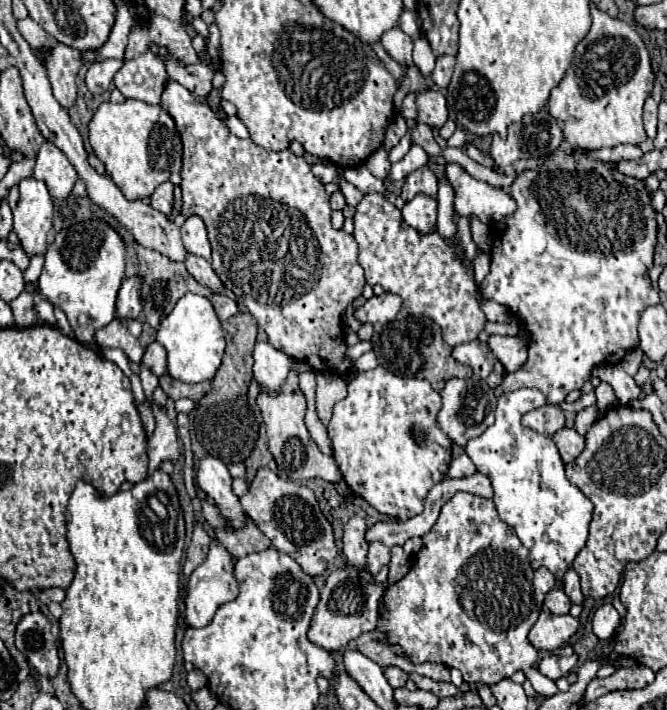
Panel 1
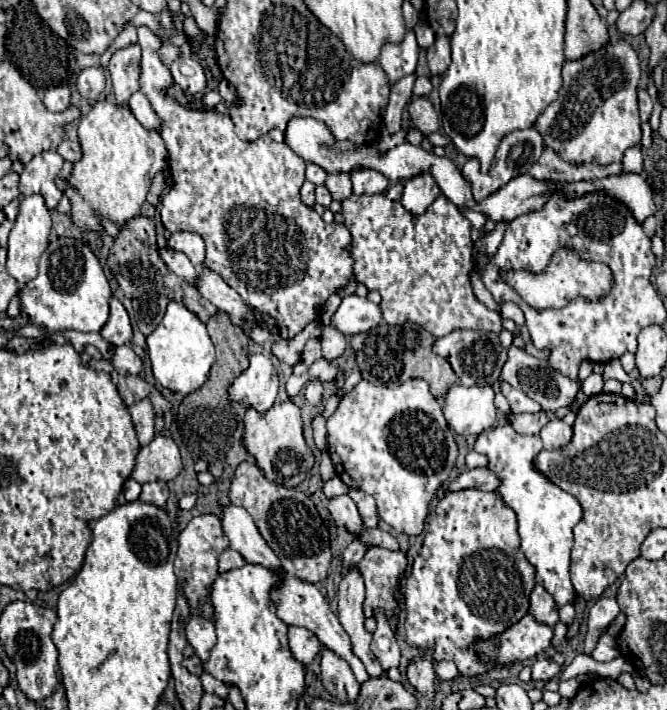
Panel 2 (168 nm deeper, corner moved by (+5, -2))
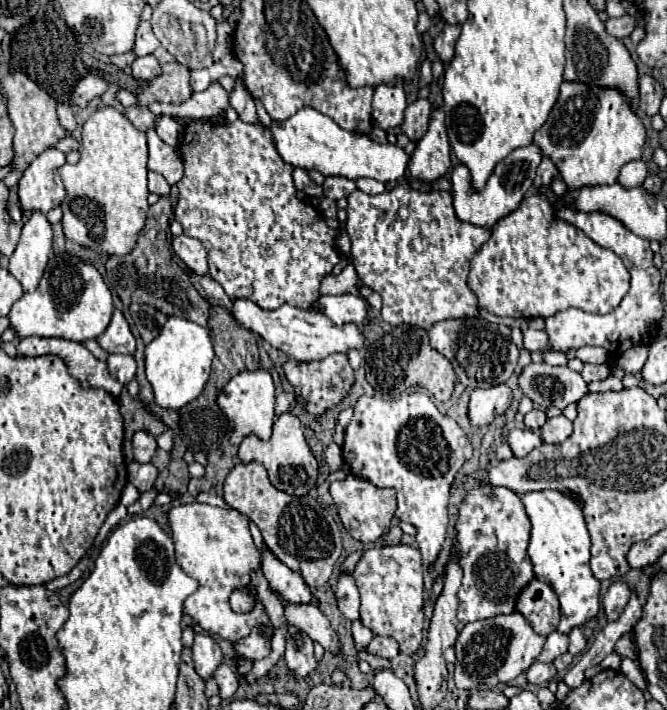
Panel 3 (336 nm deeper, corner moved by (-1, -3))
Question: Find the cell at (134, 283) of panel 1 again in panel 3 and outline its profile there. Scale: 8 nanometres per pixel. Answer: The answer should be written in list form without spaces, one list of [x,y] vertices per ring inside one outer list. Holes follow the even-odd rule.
[[[116,308],[114,316],[106,328],[106,332],[98,338],[98,344],[108,354],[134,354],[136,350],[136,338],[124,318],[124,314]]]

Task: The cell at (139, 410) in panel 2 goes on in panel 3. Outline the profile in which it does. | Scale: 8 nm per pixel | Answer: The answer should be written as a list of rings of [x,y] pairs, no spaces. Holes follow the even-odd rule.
[[[134,432],[132,436],[132,448],[134,448],[134,460],[138,462],[150,462],[156,452],[156,438],[150,432]]]

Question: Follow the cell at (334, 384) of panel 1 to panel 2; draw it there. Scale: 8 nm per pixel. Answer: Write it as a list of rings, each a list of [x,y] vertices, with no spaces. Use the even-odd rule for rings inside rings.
[[[322,415],[314,417],[314,443],[320,451],[326,451],[328,441],[326,441],[326,419]]]

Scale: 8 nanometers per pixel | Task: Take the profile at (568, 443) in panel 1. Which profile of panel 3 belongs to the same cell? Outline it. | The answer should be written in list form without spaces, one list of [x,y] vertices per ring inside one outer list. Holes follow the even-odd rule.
[[[566,416],[548,418],[542,426],[542,440],[546,444],[562,444],[572,434],[572,422]]]

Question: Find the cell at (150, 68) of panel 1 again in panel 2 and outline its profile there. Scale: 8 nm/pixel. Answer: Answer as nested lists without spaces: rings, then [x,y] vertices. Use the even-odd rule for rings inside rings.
[[[128,45],[124,49],[114,51],[108,63],[110,75],[112,75],[112,85],[114,85],[114,95],[116,103],[124,109],[128,109],[128,99],[132,93],[136,93],[138,79],[140,79],[140,45]]]

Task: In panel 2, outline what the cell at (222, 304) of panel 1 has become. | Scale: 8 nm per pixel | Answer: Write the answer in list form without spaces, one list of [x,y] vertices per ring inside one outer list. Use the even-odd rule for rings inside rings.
[[[136,215],[132,219],[128,219],[122,227],[118,237],[114,239],[114,245],[110,247],[108,259],[106,259],[112,275],[118,279],[118,285],[122,289],[122,293],[126,297],[140,297],[142,293],[156,293],[156,295],[164,295],[170,301],[182,301],[182,305],[186,309],[192,309],[192,313],[196,313],[196,317],[200,317],[202,323],[206,323],[218,309],[206,301],[206,299],[198,299],[198,289],[188,285],[186,281],[182,281],[178,275],[174,275],[172,271],[168,271],[168,267],[164,265],[164,261],[160,259],[158,253],[158,245],[156,245],[156,229],[154,229],[154,219],[150,217],[142,217]]]

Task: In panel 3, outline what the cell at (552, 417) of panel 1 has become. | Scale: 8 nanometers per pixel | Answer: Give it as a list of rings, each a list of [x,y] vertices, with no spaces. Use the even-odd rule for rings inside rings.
[[[538,408],[532,410],[532,412],[528,412],[524,416],[524,426],[530,428],[530,430],[540,430],[544,422],[546,422],[546,412],[544,410],[538,410]]]

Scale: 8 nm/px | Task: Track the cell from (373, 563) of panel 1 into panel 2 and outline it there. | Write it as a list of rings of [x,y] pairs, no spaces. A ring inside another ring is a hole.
[[[370,547],[364,559],[358,565],[358,571],[366,585],[366,601],[364,615],[374,617],[376,609],[386,613],[390,621],[394,615],[400,615],[400,603],[394,597],[400,575],[408,567],[408,555],[404,551],[388,551],[382,547]]]

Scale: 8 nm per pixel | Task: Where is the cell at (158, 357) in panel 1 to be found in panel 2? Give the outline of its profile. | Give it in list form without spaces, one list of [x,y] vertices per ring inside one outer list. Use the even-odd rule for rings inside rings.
[[[122,345],[114,349],[112,355],[112,365],[120,375],[138,375],[142,371],[142,361],[140,357],[132,351],[130,345]]]

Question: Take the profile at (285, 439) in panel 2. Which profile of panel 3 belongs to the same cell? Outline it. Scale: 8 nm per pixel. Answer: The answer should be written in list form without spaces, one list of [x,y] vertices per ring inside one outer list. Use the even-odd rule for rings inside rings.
[[[284,412],[276,418],[270,440],[262,440],[254,434],[246,436],[238,448],[238,456],[242,462],[260,462],[268,470],[270,482],[286,494],[304,496],[316,484],[316,458],[304,438],[302,422],[292,412]]]

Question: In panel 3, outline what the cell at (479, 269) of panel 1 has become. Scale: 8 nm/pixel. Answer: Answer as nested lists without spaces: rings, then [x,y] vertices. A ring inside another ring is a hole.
[[[551,351],[543,353],[544,362],[552,366],[567,365],[568,360],[563,352]]]

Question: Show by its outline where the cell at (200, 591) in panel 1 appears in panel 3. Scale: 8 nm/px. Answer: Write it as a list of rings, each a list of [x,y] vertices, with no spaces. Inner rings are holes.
[[[198,634],[194,638],[194,646],[192,646],[192,658],[194,658],[194,668],[196,672],[208,680],[212,676],[212,672],[222,664],[222,650],[218,646],[218,642],[208,636],[208,634]]]

